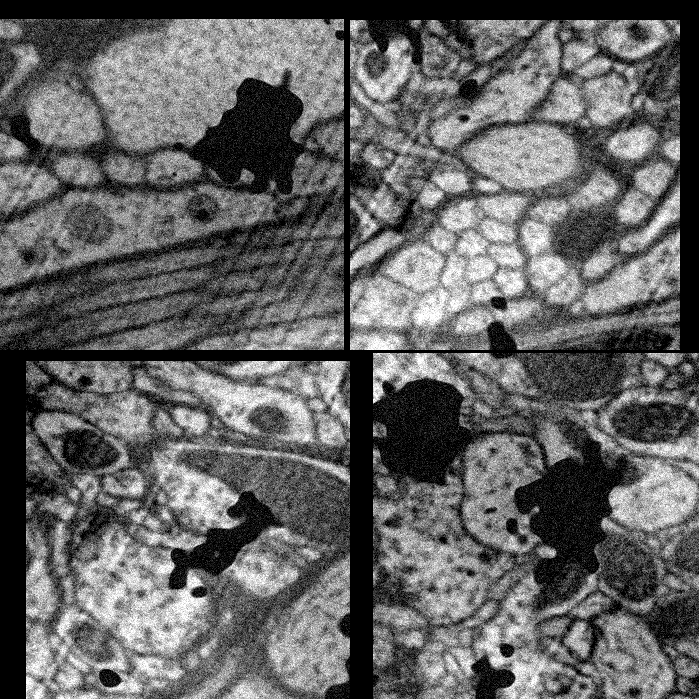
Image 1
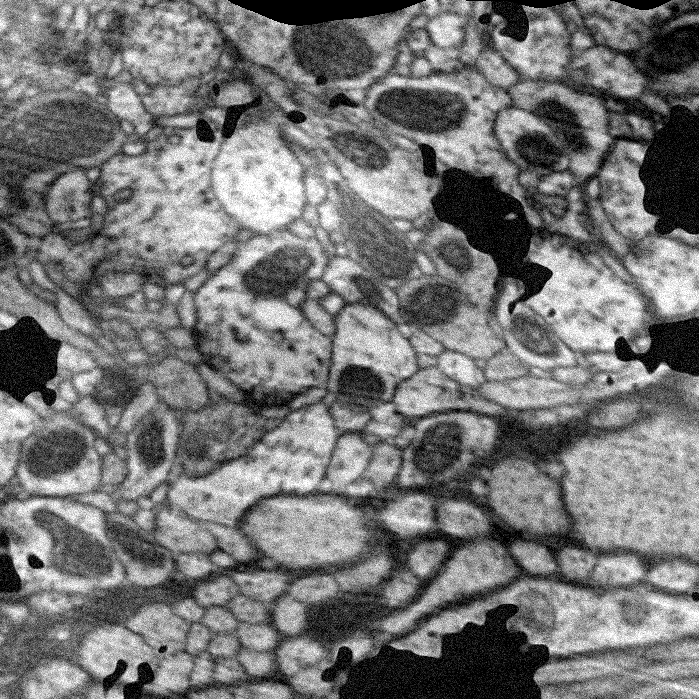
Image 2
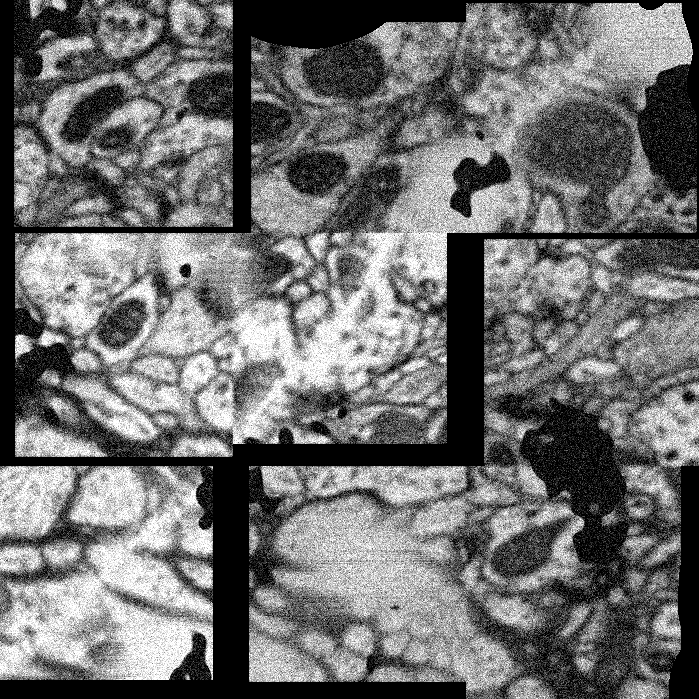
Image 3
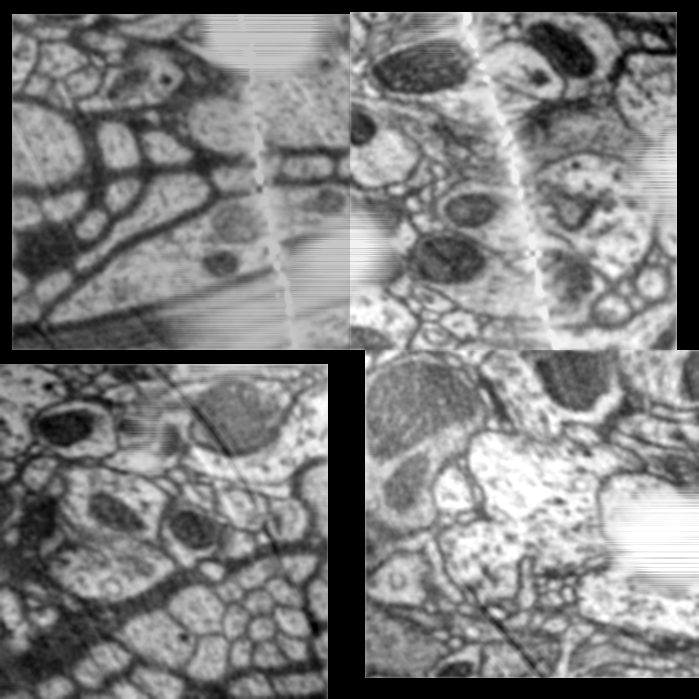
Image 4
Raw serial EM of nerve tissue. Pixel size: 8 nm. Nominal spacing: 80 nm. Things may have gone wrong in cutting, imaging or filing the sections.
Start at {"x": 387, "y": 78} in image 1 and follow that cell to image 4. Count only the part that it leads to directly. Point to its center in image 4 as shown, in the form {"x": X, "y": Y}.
{"x": 149, "y": 461}

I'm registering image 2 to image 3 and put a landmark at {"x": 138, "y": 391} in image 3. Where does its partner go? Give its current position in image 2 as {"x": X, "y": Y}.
{"x": 524, "y": 393}

